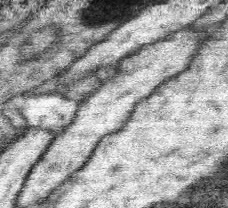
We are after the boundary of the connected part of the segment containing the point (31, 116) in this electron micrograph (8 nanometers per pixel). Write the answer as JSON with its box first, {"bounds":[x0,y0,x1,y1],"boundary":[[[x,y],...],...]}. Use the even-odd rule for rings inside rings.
{"bounds":[21,93,79,138],"boundary":[[[60,93],[23,94],[26,102],[21,112],[32,129],[40,129],[56,138],[70,127],[78,114],[79,104]]]}

